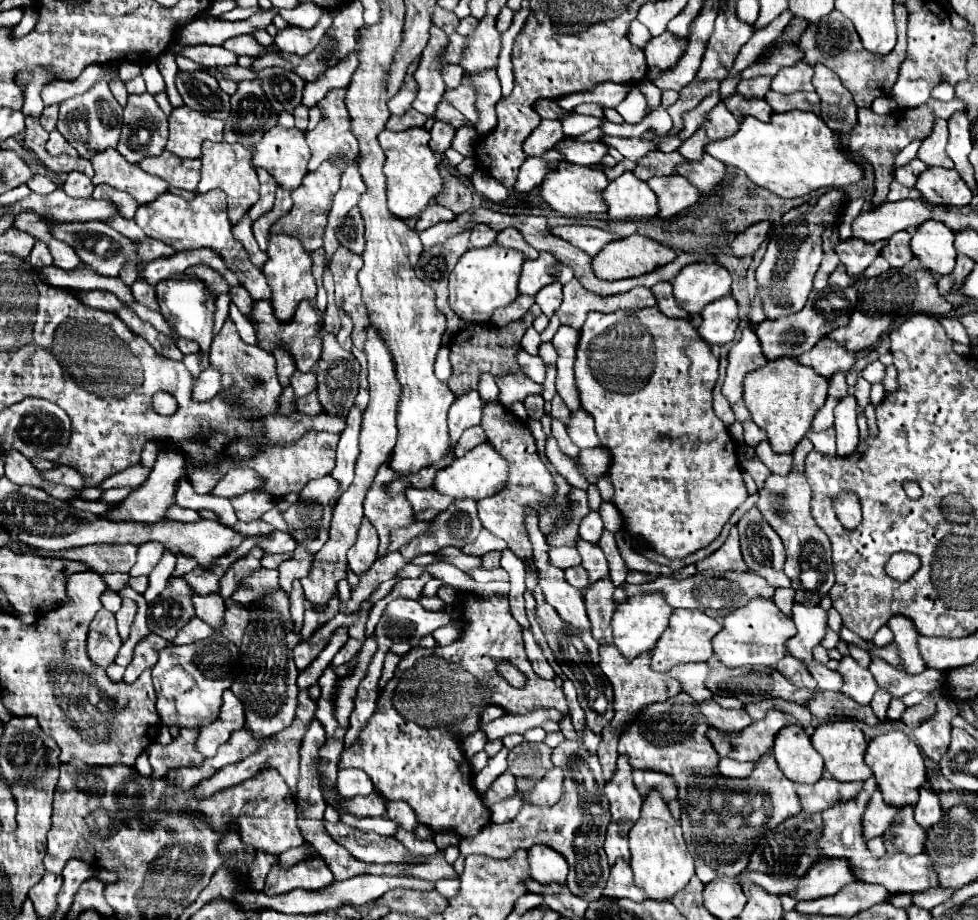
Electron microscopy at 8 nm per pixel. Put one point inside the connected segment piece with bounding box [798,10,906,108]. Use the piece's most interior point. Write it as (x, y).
(832, 41)

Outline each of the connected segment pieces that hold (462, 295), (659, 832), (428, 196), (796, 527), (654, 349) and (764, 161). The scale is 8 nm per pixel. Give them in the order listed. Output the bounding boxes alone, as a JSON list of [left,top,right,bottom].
[[450,244,524,322],[630,790,694,900],[378,128,442,220],[758,438,834,606],[576,306,748,558],[706,110,864,198]]

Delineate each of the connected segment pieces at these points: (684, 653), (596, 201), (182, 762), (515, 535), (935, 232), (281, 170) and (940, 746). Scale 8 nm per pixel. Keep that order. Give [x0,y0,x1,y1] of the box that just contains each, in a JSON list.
[[650,610,720,672],[540,162,610,216],[148,728,204,778],[478,402,556,566],[912,220,958,276],[252,126,310,190],[914,700,958,762]]

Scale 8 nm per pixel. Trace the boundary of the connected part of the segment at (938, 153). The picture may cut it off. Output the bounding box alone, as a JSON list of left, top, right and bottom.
[918,120,952,168]

